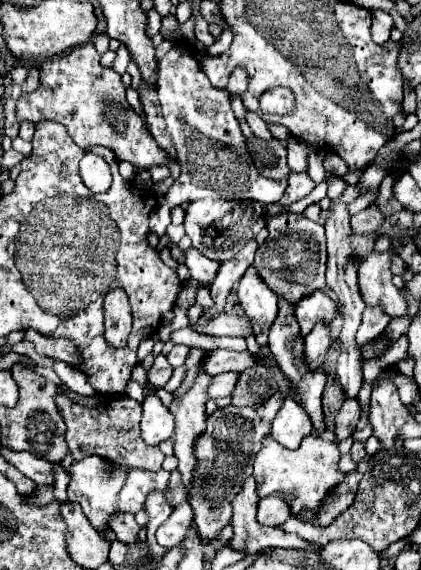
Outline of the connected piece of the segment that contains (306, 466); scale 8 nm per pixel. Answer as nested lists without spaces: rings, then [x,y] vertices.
[[[266,435],[262,449],[256,453],[254,459],[254,479],[258,483],[258,497],[266,497],[278,491],[290,501],[294,515],[302,509],[318,511],[324,495],[344,479],[344,473],[338,471],[338,459],[338,445],[320,437],[308,435],[302,439],[300,447],[292,451],[276,443],[276,439],[272,439],[270,435]]]

